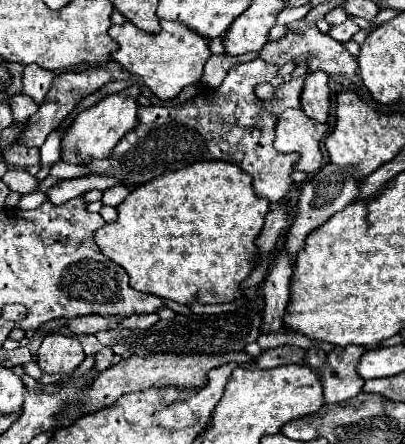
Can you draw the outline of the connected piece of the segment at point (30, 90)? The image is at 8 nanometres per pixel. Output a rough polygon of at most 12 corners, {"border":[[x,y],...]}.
{"border":[[25,66],[21,94],[43,104],[61,70]]}

